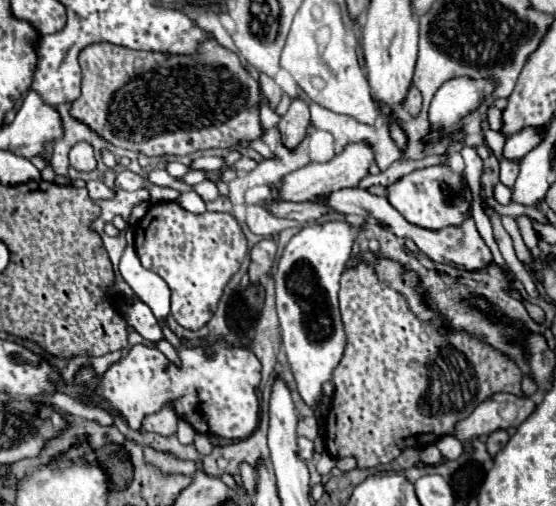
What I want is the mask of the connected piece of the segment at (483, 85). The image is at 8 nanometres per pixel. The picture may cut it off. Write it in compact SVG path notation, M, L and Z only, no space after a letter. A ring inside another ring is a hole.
M455 78L445 82L429 106L429 120L433 128L443 126L447 132L453 132L461 118L479 106L485 94L493 92L491 80L471 80L471 78Z

